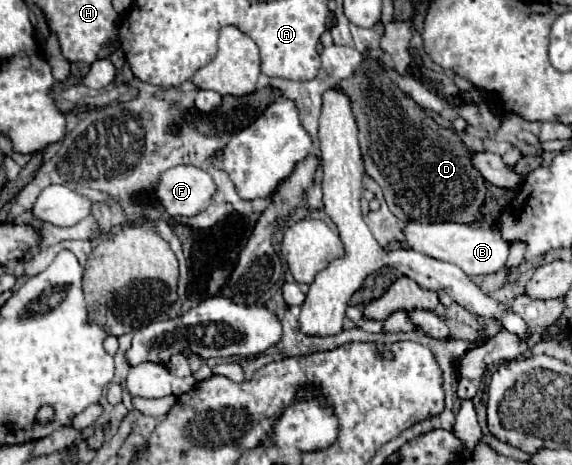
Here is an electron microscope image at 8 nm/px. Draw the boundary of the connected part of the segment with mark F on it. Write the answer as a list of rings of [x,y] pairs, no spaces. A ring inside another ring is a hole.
[[[189,164],[163,172],[155,188],[155,196],[161,200],[159,210],[171,218],[197,216],[209,206],[215,192],[211,174]]]

